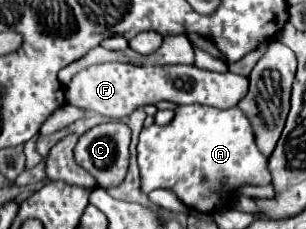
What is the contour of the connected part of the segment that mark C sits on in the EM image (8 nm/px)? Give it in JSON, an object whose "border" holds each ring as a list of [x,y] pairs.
{"border":[[[120,121],[100,123],[78,139],[74,157],[76,157],[78,165],[82,165],[98,181],[100,187],[114,187],[124,179],[124,175],[128,171],[128,157],[130,157],[128,145],[130,145],[130,127],[128,125],[124,125]]]}

